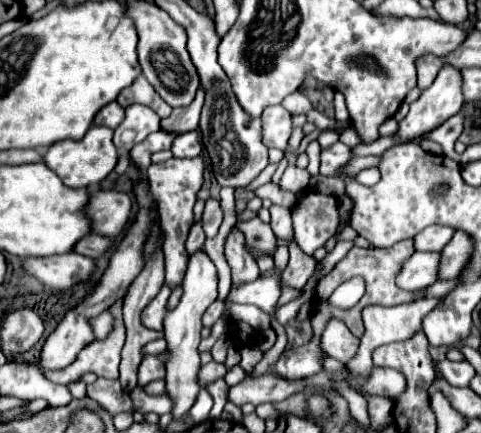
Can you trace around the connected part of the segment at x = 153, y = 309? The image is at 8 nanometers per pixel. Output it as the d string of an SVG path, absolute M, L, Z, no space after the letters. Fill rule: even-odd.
M163 284L163 288L161 288L159 294L157 294L157 298L151 302L151 306L145 308L145 314L141 314L145 326L163 332L163 322L165 322L165 316L169 314L169 310L167 310L169 296L171 296L171 292L169 292L167 286Z

